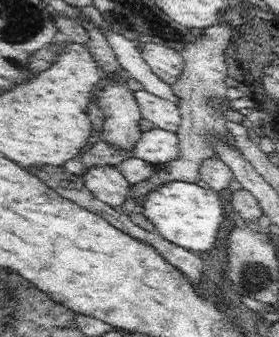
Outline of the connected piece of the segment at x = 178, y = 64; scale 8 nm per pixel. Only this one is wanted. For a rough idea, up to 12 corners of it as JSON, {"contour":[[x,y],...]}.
{"contour":[[146,43],[140,54],[149,68],[170,85],[181,76],[179,52]]}

